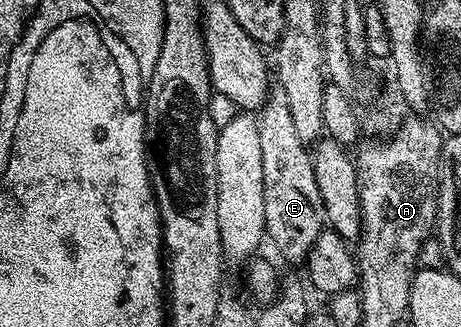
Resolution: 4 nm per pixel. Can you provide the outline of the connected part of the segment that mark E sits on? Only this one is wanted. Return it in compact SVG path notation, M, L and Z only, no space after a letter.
M279 90L270 91L269 99L259 110L259 146L263 150L263 210L268 239L273 239L273 244L281 251L283 259L304 261L313 249L315 238L319 238L323 231L321 195L315 182L313 162L307 151L306 141L299 138L291 123L291 110L287 110L287 94Z

